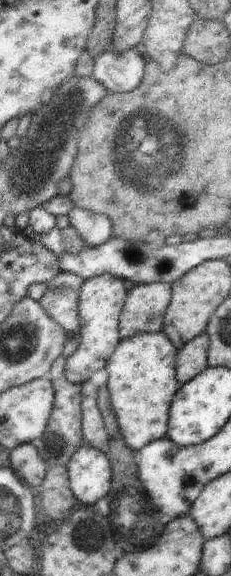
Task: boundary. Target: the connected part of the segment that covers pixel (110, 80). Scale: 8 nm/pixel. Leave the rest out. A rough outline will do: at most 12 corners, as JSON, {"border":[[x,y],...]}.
{"border":[[135,47],[107,50],[92,77],[108,92],[139,86],[147,61]]}

